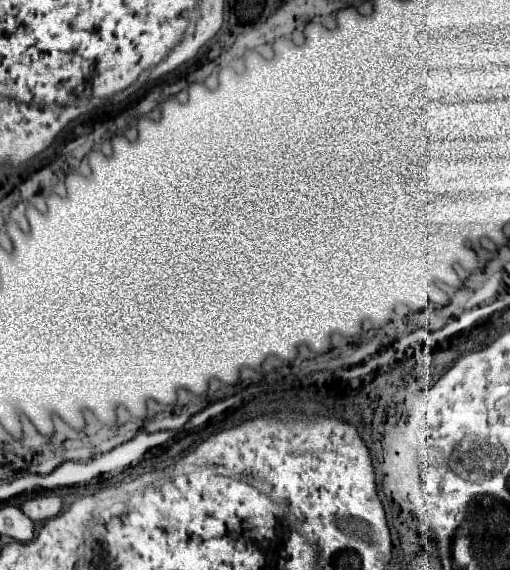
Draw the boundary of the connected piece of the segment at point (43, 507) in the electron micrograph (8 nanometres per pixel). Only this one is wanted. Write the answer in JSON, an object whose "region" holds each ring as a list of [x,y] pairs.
{"region":[[[41,494],[41,496],[35,496],[35,498],[27,500],[27,502],[21,506],[21,510],[27,512],[27,516],[31,516],[31,520],[41,522],[41,520],[47,520],[47,518],[53,518],[53,516],[61,514],[61,510],[63,510],[63,500],[61,500],[59,496]]]}

